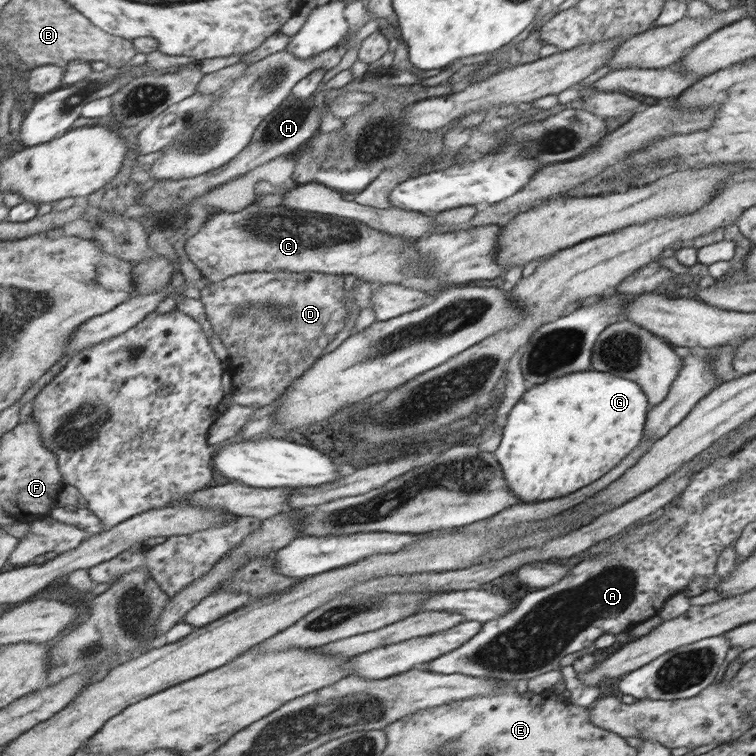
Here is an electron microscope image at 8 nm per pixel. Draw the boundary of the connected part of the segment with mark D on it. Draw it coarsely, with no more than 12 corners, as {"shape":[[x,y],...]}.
{"shape":[[247,272],[201,289],[227,408],[269,406],[345,325],[342,275]]}

